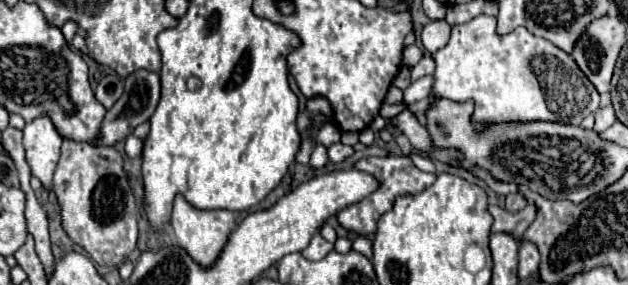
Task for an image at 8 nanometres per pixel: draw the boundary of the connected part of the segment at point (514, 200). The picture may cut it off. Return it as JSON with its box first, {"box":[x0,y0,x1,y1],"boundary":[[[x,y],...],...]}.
{"box":[505,194,525,212],"boundary":[[[509,194],[507,196],[507,200],[505,200],[505,210],[509,210],[509,212],[519,212],[519,210],[523,210],[525,208],[525,198],[523,196],[519,196],[519,194]]]}

